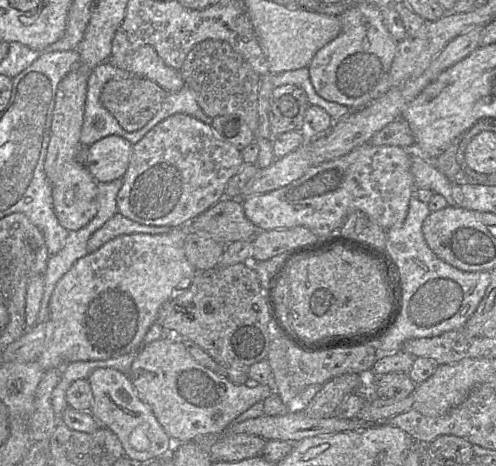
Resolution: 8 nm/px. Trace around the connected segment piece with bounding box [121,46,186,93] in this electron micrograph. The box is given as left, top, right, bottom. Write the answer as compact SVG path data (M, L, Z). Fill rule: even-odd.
M142 46L127 56L121 69L155 82L167 93L186 86L180 71L167 66L151 46Z

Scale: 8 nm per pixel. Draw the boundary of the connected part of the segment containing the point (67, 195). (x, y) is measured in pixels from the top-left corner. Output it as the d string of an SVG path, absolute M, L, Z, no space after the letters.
M72 161L52 184L52 200L60 225L69 232L77 231L97 213L97 182L80 161Z

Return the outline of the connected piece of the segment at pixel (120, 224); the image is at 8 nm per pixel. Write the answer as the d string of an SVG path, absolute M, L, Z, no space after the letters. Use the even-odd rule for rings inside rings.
M117 212L89 237L87 241L87 253L95 252L108 241L121 235L165 234L169 233L172 229L169 226L140 224Z

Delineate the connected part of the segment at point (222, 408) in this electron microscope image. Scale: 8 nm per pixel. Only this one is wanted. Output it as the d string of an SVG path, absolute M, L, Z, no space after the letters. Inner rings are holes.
M166 335L146 345L134 359L128 377L139 399L152 409L157 421L174 443L222 435L240 414L273 393L273 387L269 385L235 385L225 377L203 367L193 359L181 339L175 335Z

